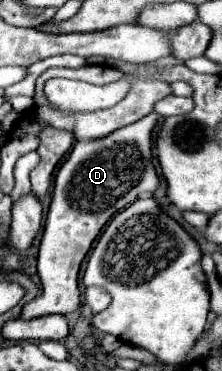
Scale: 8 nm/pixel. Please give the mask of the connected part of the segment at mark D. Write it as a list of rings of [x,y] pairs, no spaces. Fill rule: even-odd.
[[[150,113],[104,139],[100,137],[96,141],[78,141],[72,147],[70,155],[56,173],[52,203],[38,247],[38,275],[42,281],[42,295],[24,305],[24,319],[50,314],[66,315],[80,307],[80,263],[100,235],[102,227],[116,213],[134,203],[140,193],[156,191],[160,185],[152,155],[152,131],[158,119],[158,113]]]

